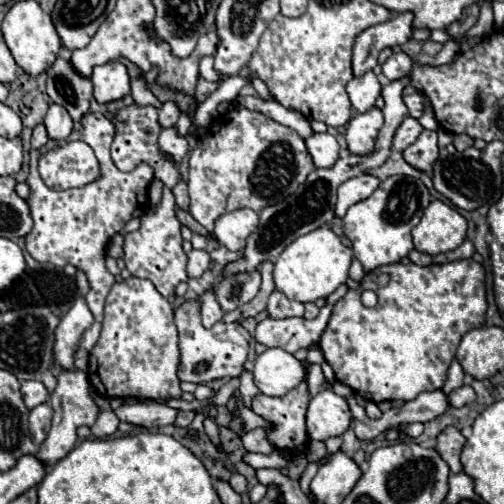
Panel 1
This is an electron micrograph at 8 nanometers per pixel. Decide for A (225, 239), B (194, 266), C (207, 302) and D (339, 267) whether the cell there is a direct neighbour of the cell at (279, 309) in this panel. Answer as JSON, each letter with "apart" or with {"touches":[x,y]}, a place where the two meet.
{"A":"apart","B":"apart","C":"apart","D":{"touches":[289,298]}}

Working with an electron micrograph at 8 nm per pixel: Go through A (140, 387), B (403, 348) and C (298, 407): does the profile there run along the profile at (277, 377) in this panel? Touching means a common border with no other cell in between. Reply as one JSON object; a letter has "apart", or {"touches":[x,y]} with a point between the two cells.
{"A":"apart","B":"apart","C":{"touches":[285,393]}}

